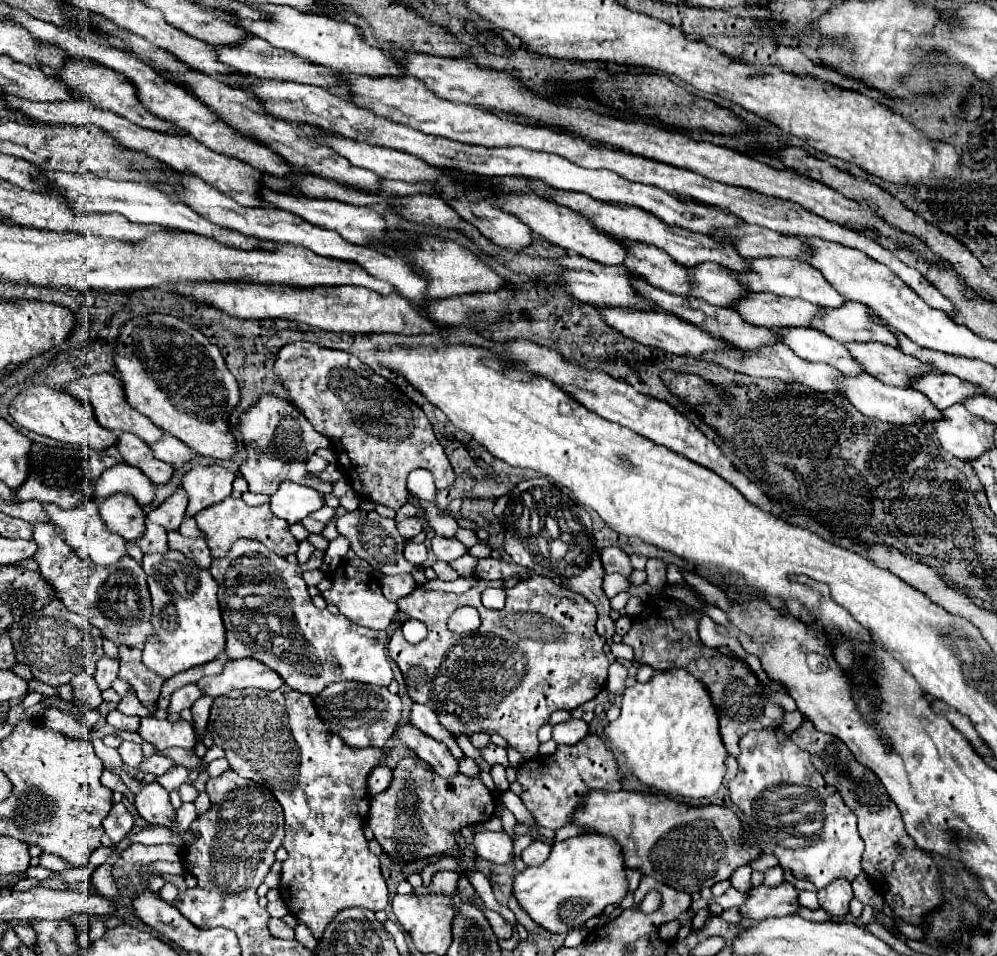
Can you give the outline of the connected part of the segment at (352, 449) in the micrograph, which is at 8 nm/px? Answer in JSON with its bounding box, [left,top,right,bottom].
[273,342,455,510]

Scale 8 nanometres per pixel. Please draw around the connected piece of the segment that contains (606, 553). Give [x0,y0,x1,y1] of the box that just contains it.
[603,546,633,578]

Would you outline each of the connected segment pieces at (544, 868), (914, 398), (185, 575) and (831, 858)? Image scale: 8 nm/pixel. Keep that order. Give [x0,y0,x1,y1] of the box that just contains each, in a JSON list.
[[513,834,627,932],[841,374,941,424],[143,550,225,678],[729,728,863,888]]

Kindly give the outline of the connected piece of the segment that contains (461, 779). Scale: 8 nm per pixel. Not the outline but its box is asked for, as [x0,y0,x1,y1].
[367,756,497,862]

